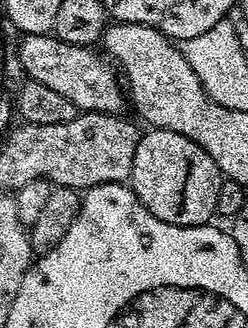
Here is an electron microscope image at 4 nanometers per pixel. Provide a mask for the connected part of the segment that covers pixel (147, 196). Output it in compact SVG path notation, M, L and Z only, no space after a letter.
M148 129L141 134L130 186L154 217L179 227L205 226L211 220L208 218L217 214L218 193L224 181L218 165L214 165L214 157L194 145L194 141L182 137L182 133Z

